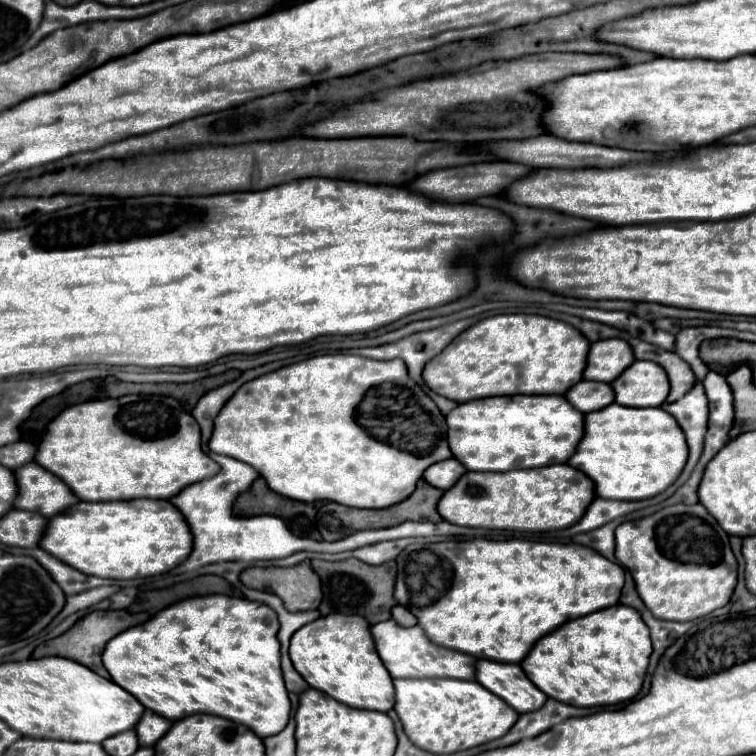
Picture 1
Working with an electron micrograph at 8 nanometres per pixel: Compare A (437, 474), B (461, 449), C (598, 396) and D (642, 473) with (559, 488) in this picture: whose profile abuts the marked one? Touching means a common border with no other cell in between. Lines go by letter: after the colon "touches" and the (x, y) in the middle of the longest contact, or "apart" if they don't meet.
A: touches (455, 482)
B: touches (517, 469)
C: apart
D: touches (586, 476)

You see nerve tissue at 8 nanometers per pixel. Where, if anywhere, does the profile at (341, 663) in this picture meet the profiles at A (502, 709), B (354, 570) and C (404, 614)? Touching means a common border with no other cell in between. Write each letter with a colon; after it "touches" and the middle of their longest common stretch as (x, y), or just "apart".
A: touches (394, 692)
B: touches (348, 613)
C: apart

